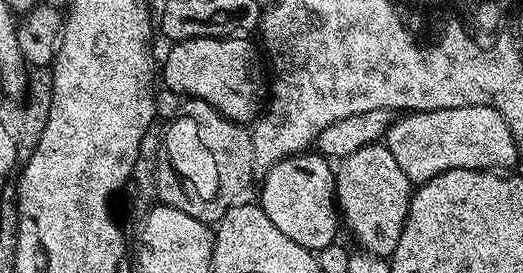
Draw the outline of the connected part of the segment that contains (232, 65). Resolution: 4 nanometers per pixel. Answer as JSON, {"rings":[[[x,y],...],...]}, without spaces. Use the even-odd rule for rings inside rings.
{"rings":[[[199,36],[198,38],[190,38],[189,40],[177,40],[171,45],[172,49],[168,52],[168,57],[162,60],[162,84],[163,87],[169,88],[171,92],[180,93],[181,97],[191,98],[193,100],[202,100],[214,106],[214,110],[220,115],[225,116],[227,120],[233,120],[235,124],[245,126],[251,125],[263,113],[266,107],[266,64],[262,59],[262,52],[259,47],[252,45],[251,39],[242,36]]]}

